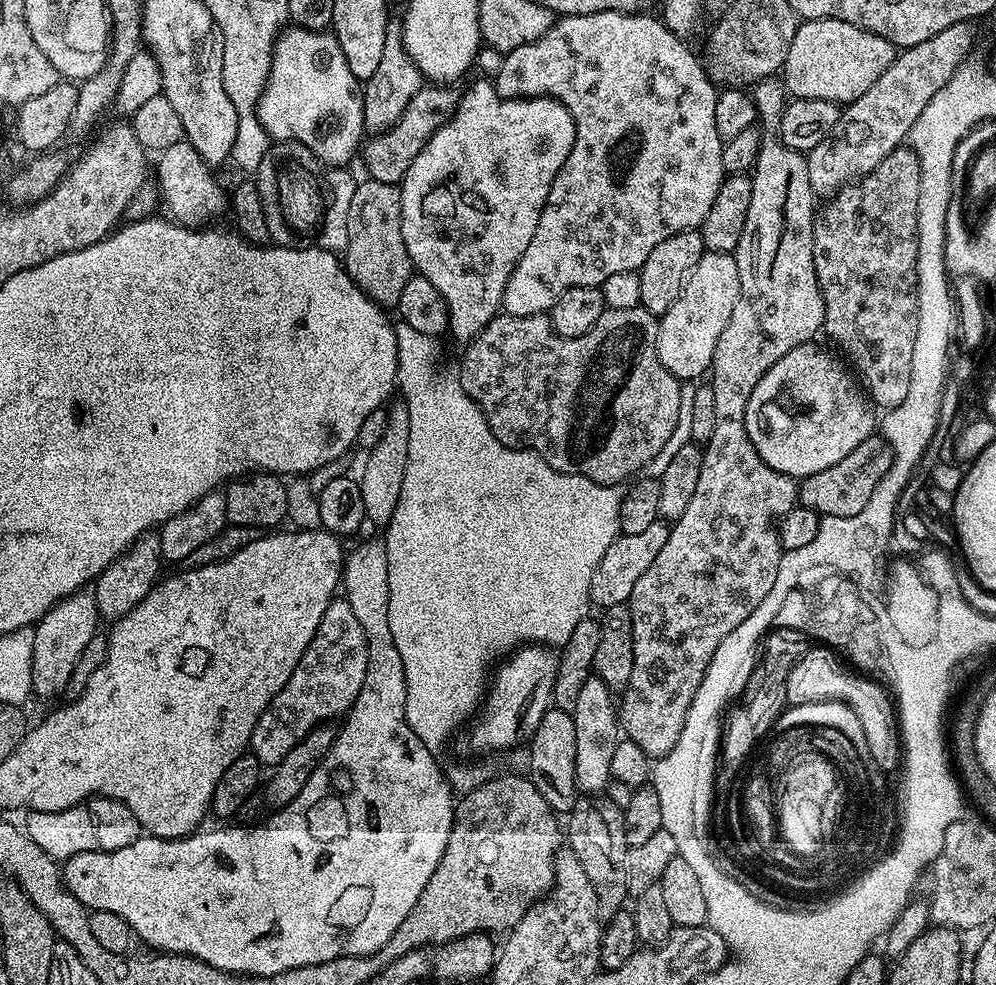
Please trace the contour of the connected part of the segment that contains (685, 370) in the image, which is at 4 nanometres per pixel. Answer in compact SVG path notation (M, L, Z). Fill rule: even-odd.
M705 251L698 266L688 275L683 296L679 296L674 306L670 306L670 310L659 317L660 361L677 380L696 382L701 379L699 376L703 372L705 375L711 369L718 338L722 338L722 330L726 330L726 322L730 322L730 314L734 314L734 302L738 302L739 297L740 275L735 255Z

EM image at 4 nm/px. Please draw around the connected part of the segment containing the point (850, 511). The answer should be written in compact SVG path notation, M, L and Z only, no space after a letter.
M880 434L868 436L866 442L850 450L842 462L834 462L834 466L826 466L826 470L818 470L818 474L803 477L798 484L798 504L816 512L821 518L850 518L866 510L866 502L870 502L878 482L882 482L891 465L892 447L888 441Z

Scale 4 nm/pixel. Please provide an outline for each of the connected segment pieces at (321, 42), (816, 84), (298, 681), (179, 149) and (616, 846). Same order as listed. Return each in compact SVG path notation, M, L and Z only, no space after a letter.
M288 26L277 35L272 46L268 81L256 104L256 117L273 141L301 140L302 143L316 148L316 156L325 166L347 165L347 160L355 152L357 155L366 136L362 84L354 78L354 74L350 74L350 66L346 66L346 54L342 54L342 46L338 46L331 31L311 32L309 28Z
M805 20L797 27L786 54L782 84L789 97L822 98L841 106L853 104L886 74L897 58L896 45L845 20Z
M332 599L330 606L326 606L326 614L322 614L322 622L318 622L318 630L314 634L310 646L306 646L306 654L302 654L298 666L294 666L294 674L290 674L286 686L282 690L278 690L278 694L272 699L270 706L262 714L262 718L258 718L250 745L251 754L257 757L261 765L278 765L304 736L309 736L315 728L332 722L328 720L334 719L335 716L343 717L347 714L362 690L362 682L366 678L367 661L368 636L362 630L362 622L358 622L358 618L355 616L354 610L350 610L347 600Z
M187 140L178 141L174 146L166 146L164 152L159 153L156 164L156 180L160 183L158 196L168 207L167 215L173 221L184 226L204 226L212 220L220 211L226 208L226 188L216 181L216 176L210 165L205 162L194 150L194 146Z
M584 794L576 801L572 811L566 816L566 844L582 862L582 868L590 877L590 882L594 882L594 890L598 894L598 910L601 917L609 918L615 912L621 911L625 907L624 900L629 899L628 887L626 886L626 858L628 857L628 843L624 833L624 814L621 805L615 804L612 800L600 800L604 798L593 798Z

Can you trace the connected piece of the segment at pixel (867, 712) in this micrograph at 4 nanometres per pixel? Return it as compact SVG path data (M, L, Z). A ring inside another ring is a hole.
M812 652L812 656L808 656L808 660L804 660L796 672L792 672L792 680L786 681L786 696L789 705L820 701L848 704L861 720L872 764L884 774L901 767L896 760L896 728L892 728L892 708L888 708L884 692L880 692L880 688L872 688L872 684L864 684L864 680L856 680L856 676L848 676L848 672L844 672L844 668L840 668L840 664L836 664L828 652Z

